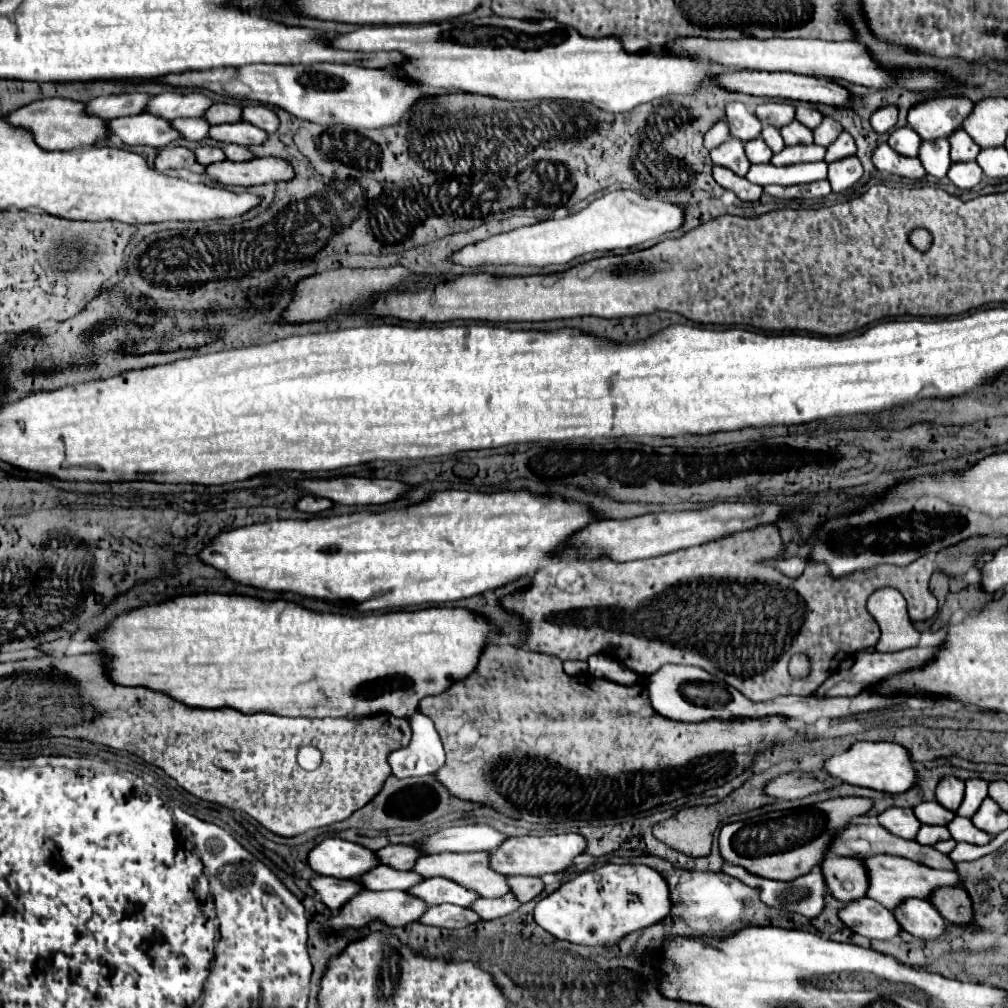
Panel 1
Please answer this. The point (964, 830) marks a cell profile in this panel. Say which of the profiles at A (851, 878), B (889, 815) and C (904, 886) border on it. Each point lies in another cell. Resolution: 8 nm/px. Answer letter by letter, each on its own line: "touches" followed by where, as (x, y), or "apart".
A: apart
B: apart
C: apart

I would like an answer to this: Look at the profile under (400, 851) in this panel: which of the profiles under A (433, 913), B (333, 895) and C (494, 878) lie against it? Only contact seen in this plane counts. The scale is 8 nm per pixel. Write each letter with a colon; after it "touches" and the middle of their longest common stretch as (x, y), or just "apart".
A: apart
B: apart
C: touches (415, 862)

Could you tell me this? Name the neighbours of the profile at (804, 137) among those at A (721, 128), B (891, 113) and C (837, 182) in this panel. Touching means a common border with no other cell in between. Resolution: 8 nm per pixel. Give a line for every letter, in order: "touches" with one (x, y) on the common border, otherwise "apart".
A: apart
B: apart
C: apart

